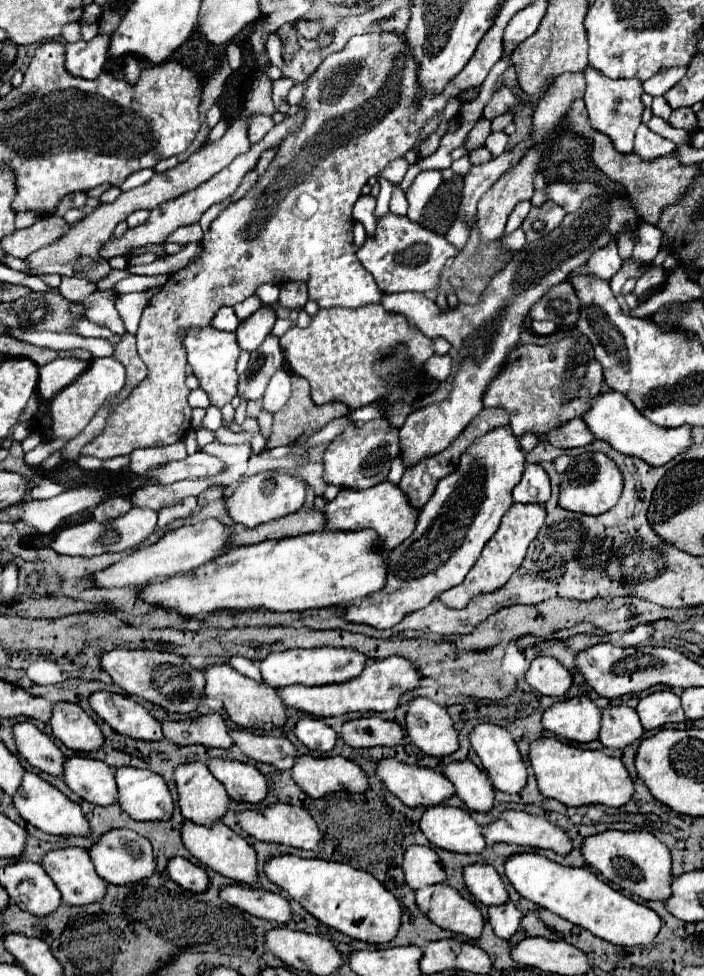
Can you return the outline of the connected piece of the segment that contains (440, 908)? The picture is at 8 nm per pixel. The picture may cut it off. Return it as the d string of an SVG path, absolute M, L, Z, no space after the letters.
M431 885L417 889L417 905L421 911L439 927L479 939L483 933L485 919L475 903L465 899L459 891L449 885Z

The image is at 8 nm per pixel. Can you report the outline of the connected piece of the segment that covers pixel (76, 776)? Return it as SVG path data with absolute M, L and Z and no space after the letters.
M69 757L65 763L63 781L71 791L75 791L81 799L107 807L117 803L117 783L113 769L97 759L87 757Z

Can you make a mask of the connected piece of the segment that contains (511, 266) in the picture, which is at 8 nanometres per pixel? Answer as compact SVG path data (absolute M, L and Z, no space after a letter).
M609 193L603 197L587 199L585 205L581 205L577 213L567 215L565 221L553 233L517 251L511 263L507 263L507 267L493 277L483 301L473 307L465 307L459 303L457 307L439 309L423 293L383 295L381 305L385 309L405 315L417 329L421 329L431 339L437 337L447 339L459 351L461 357L461 367L453 377L453 391L449 399L443 403L431 403L421 409L415 409L407 417L405 425L399 429L401 459L405 467L413 467L421 459L441 453L443 449L449 447L453 439L457 439L465 431L471 419L477 417L479 411L483 409L481 397L485 393L485 385L489 385L493 375L499 373L507 353L517 345L521 325L529 313L529 305L541 299L549 289L549 285L557 285L565 281L575 269L583 267L583 263L591 257L595 249L607 245L609 237L621 233L625 223L633 227L633 237L635 237L635 227L639 223L639 217L633 209L633 203L627 197L621 199Z

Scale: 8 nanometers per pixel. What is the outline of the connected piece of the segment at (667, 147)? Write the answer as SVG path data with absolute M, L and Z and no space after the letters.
M641 125L635 135L635 149L633 149L643 161L653 161L657 157L665 157L675 151L675 143L669 139L653 133L647 125Z

